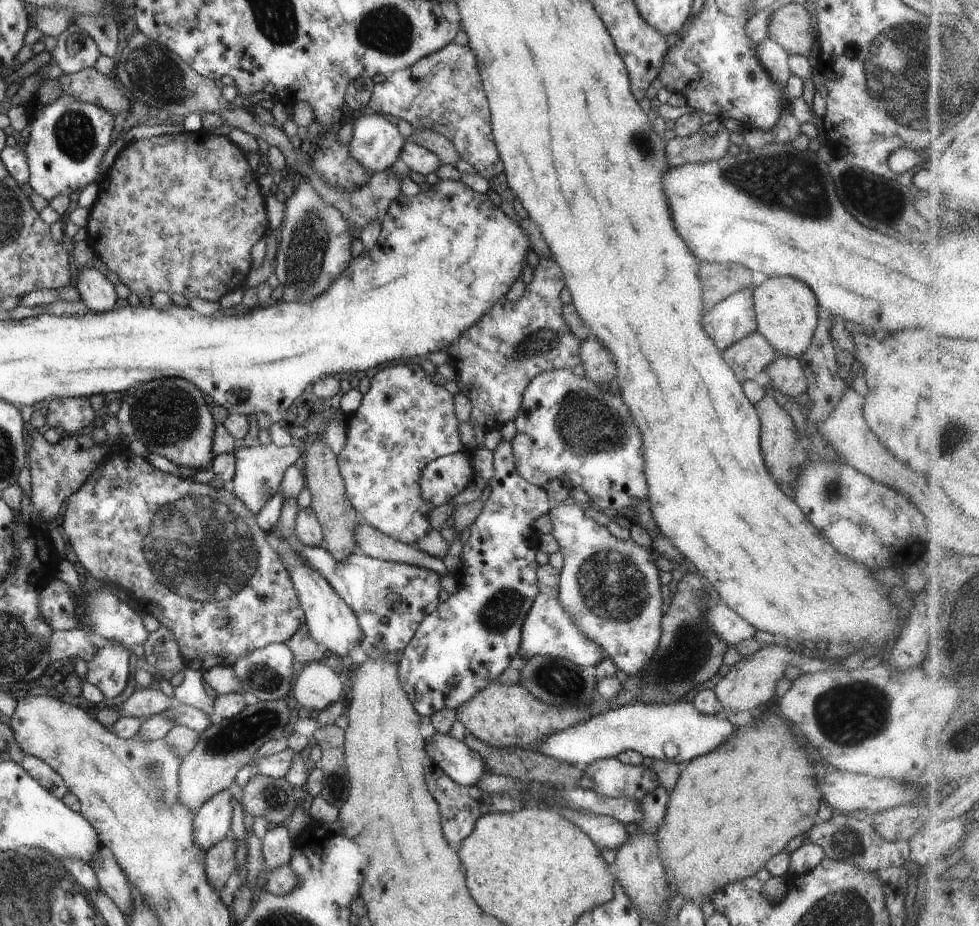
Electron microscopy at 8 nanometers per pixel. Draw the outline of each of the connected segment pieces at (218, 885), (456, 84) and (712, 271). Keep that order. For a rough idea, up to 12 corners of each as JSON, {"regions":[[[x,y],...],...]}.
{"regions":[[[231,834],[204,852],[204,876],[217,894],[235,870]],[[467,45],[374,85],[366,112],[441,134],[479,177],[504,173]],[[700,262],[707,311],[753,286],[752,272],[736,263]]]}

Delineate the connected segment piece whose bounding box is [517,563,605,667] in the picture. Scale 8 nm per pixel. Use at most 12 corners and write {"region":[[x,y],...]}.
{"region":[[555,570],[541,576],[524,619],[517,656],[566,659],[575,666],[597,665],[602,647],[582,634],[567,616],[551,630],[549,586]]}

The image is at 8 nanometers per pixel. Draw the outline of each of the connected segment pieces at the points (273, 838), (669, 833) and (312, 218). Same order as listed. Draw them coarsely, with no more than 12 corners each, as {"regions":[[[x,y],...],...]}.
{"regions":[[[284,827],[265,832],[262,856],[267,872],[289,863],[292,844]],[[766,712],[684,765],[654,834],[701,906],[818,821],[813,763]],[[304,179],[283,205],[273,274],[284,302],[349,265],[344,217]]]}

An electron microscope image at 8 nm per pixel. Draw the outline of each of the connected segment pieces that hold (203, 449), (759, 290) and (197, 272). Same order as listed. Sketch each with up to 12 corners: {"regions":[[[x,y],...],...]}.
{"regions":[[[170,377],[138,384],[133,438],[205,469],[216,426],[205,395]],[[788,277],[754,288],[758,333],[799,359],[817,327],[811,290]],[[124,144],[89,208],[136,297],[219,302],[268,228],[243,152]]]}

